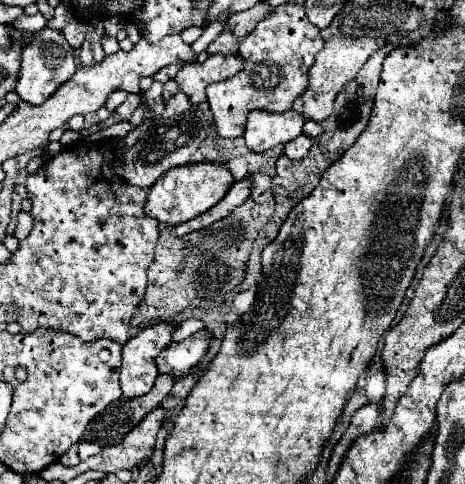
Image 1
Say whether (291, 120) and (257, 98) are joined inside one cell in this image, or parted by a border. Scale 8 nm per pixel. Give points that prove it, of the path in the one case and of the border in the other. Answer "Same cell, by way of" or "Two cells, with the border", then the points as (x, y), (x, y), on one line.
Two cells, with the border (243, 136), (245, 132), (247, 115), (249, 115), (251, 111), (257, 110), (268, 111), (271, 113), (283, 113), (283, 111), (288, 111), (292, 108)

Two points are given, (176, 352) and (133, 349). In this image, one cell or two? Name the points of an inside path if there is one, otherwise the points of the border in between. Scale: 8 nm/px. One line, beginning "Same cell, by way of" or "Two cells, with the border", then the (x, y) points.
Two cells, with the border (158, 374), (155, 359), (159, 356), (159, 353), (163, 351), (165, 347), (168, 347), (172, 342)

